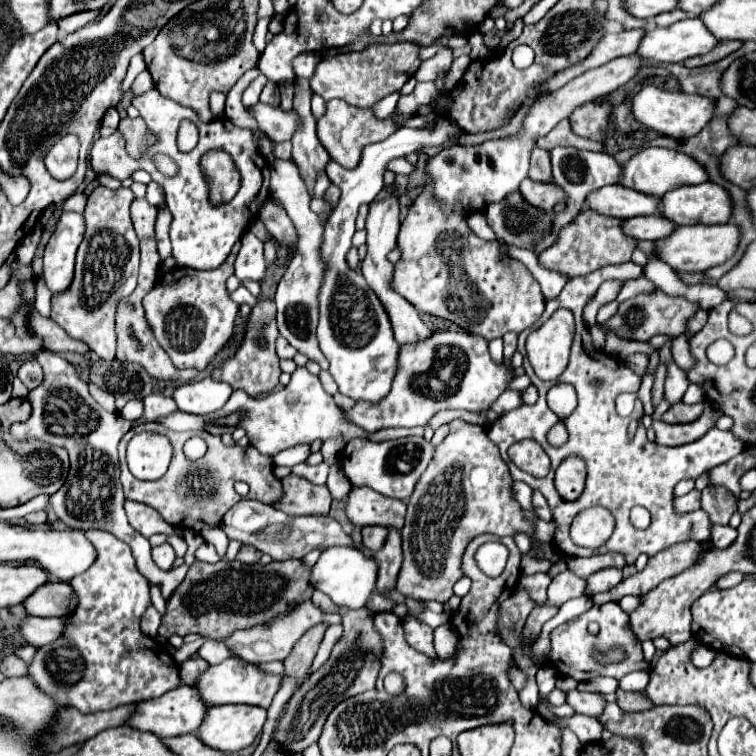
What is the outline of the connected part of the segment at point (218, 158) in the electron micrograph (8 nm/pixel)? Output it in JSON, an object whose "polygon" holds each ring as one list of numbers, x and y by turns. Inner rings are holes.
{"polygon":[[213,149,213,153,201,157,201,169,207,179,211,205,219,207,237,195,237,189,241,187,241,175,237,173,233,159,229,159,229,153,223,149]]}

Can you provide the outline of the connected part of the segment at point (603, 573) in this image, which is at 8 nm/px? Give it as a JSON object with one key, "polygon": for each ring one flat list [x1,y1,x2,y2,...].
{"polygon":[[617,567,601,569,601,571,593,573,593,575,587,579,587,595,591,597,591,595,595,595,595,593,607,591,607,589,615,587,621,579,623,579,623,569,617,569]]}

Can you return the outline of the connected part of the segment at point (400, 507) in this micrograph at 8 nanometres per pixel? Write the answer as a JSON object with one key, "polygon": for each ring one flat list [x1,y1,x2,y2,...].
{"polygon":[[353,487,347,501,347,517,359,525,383,525,389,529,401,529,405,523,407,503,385,497,369,487]]}

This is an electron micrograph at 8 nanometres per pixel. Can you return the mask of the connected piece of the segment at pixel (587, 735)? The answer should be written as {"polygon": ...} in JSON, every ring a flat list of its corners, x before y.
{"polygon":[[589,715,561,717,561,723,567,725,579,737,579,741,581,741,583,747,601,741,601,733,605,729,605,725,601,725,601,721,597,717,589,717]]}

